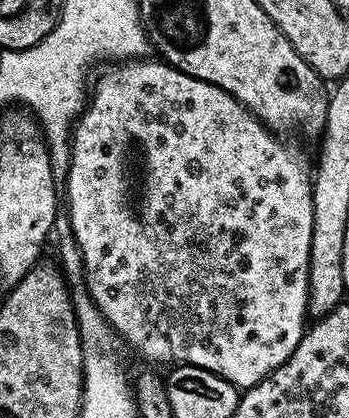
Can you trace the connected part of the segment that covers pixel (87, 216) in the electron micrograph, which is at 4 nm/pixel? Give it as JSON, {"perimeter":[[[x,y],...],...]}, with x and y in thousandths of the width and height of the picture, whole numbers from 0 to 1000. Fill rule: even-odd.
{"perimeter":[[[410,136],[381,146],[350,146],[335,156],[315,156],[304,172],[281,189],[281,201],[266,201],[264,225],[255,230],[252,244],[232,275],[223,278],[209,306],[206,330],[201,337],[201,411],[189,426],[189,455],[183,459],[186,493],[201,502],[206,557],[226,581],[229,605],[238,610],[238,644],[244,648],[244,682],[281,734],[284,746],[304,763],[307,775],[318,785],[324,780],[401,847],[418,859],[433,859],[441,868],[487,868],[484,873],[530,873],[539,878],[570,878],[573,883],[596,883],[607,892],[619,892],[642,911],[653,911],[665,923],[702,931],[731,926],[756,902],[768,902],[802,873],[814,873],[814,864],[825,864],[825,854],[848,835],[848,825],[860,818],[868,799],[883,780],[880,734],[885,730],[885,586],[905,572],[900,543],[905,529],[894,519],[894,462],[900,443],[894,435],[894,390],[877,383],[877,371],[854,352],[840,352],[831,342],[805,342],[794,333],[788,316],[751,294],[725,275],[699,251],[688,251],[688,242],[676,242],[642,213],[630,213],[605,199],[573,194],[562,184],[533,179],[521,170],[510,170],[473,146],[450,146],[453,151],[427,151],[427,139]]]}

